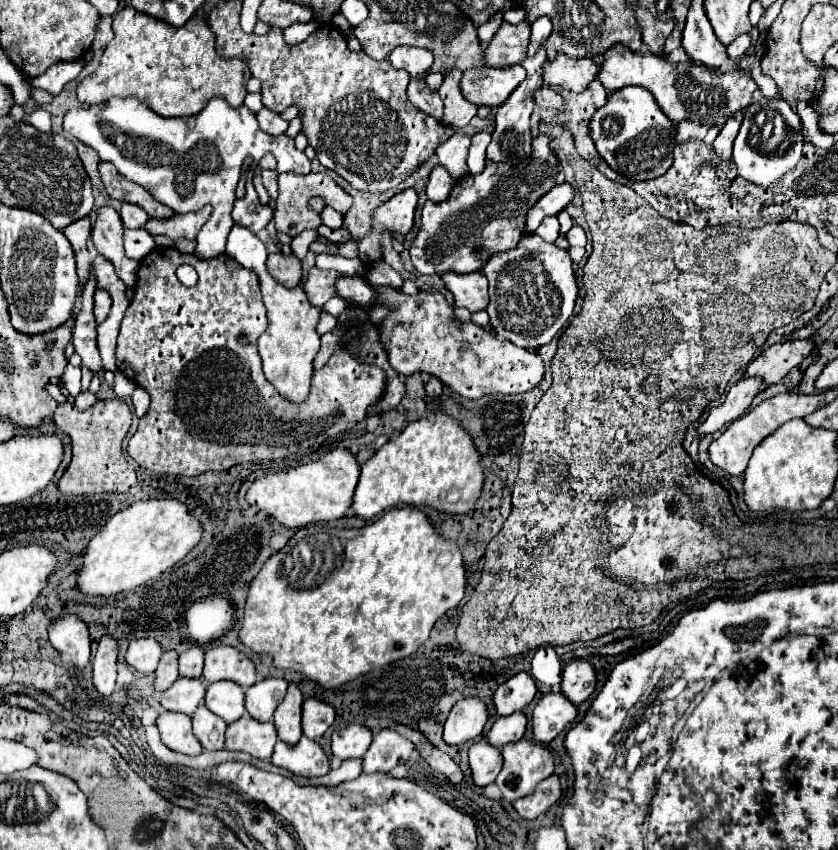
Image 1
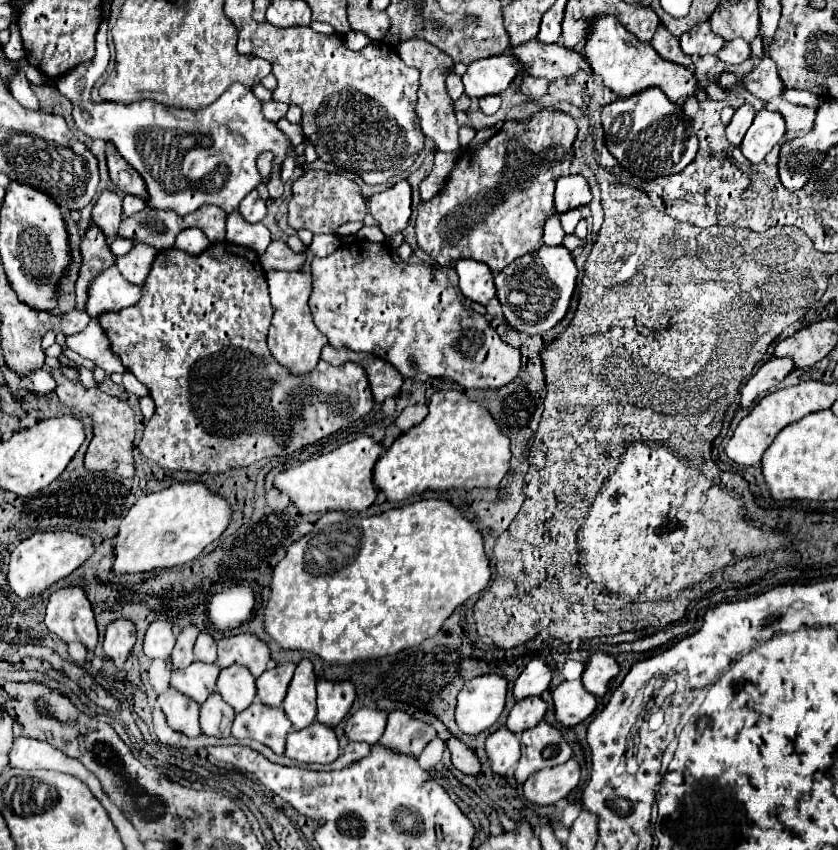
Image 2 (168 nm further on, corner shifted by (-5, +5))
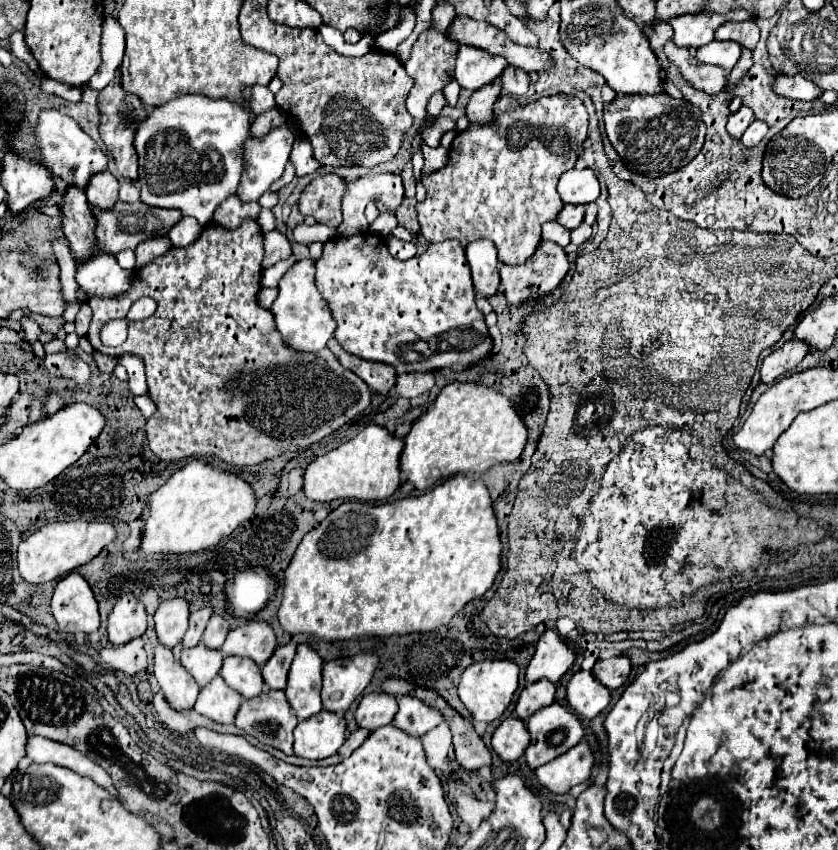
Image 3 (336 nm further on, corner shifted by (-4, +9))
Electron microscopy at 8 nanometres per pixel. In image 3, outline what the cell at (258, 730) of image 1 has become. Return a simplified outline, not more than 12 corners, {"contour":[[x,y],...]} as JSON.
{"contour":[[284,690],[242,700],[234,724],[292,754],[298,724]]}

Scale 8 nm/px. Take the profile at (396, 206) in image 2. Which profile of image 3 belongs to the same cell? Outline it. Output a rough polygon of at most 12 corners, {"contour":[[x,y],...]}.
{"contour":[[398,174],[348,182],[342,196],[347,238],[368,230],[370,200],[396,210],[404,186]]}

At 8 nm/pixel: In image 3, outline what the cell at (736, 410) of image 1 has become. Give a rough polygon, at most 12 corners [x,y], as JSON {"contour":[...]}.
{"contour":[[790,340],[762,360],[760,380],[792,372],[810,346]]}

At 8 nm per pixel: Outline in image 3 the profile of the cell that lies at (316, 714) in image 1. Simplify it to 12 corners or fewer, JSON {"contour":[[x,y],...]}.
{"contour":[[358,652],[324,664],[322,706],[342,714],[380,658]]}

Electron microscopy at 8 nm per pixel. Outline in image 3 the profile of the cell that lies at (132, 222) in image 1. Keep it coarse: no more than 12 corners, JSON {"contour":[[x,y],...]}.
{"contour":[[134,182],[120,186],[122,202],[138,202],[140,190]]}

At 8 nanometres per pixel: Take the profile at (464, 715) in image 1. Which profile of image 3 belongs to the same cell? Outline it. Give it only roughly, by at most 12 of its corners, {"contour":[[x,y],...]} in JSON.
{"contour":[[482,660],[460,676],[474,720],[504,714],[518,688],[512,660]]}

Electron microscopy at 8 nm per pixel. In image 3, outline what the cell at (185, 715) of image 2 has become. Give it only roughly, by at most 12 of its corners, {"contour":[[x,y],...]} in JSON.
{"contour":[[158,644],[154,676],[170,706],[194,708],[200,686]]}

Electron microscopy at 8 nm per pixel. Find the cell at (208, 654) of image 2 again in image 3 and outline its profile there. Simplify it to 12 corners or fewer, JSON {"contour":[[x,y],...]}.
{"contour":[[214,614],[202,644],[220,648],[230,632],[228,620]]}

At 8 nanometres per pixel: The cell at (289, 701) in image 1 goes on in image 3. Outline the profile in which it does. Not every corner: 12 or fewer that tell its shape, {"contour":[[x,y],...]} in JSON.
{"contour":[[298,646],[286,696],[298,720],[322,710],[324,660]]}

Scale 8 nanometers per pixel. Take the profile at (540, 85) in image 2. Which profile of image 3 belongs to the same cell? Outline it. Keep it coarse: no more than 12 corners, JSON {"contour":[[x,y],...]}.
{"contour":[[506,66],[500,80],[512,96],[524,96],[530,74]]}

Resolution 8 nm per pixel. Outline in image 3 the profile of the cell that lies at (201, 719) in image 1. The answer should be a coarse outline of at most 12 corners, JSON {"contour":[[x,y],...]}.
{"contour":[[222,676],[208,682],[194,710],[230,724],[242,696]]}

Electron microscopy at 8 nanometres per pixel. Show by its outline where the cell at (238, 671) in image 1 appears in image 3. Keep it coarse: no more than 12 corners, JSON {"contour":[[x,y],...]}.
{"contour":[[268,622],[234,628],[224,656],[248,656],[264,664],[276,648]]}

